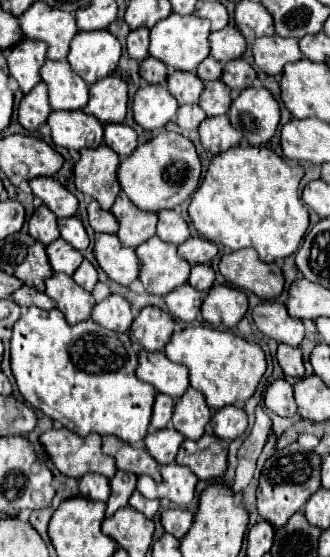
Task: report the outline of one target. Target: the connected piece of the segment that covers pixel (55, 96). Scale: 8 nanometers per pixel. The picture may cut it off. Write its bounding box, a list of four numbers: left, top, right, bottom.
[41,60,89,110]

